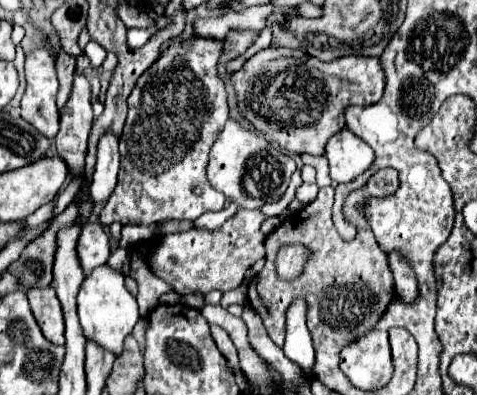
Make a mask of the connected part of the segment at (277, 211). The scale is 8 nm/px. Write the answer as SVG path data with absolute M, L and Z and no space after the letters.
M298 169L298 171L295 171L291 177L288 188L285 191L286 193L276 202L267 202L263 204L260 208L261 212L268 217L281 215L294 199L295 191L300 183L302 183L302 177L300 177L300 169Z

